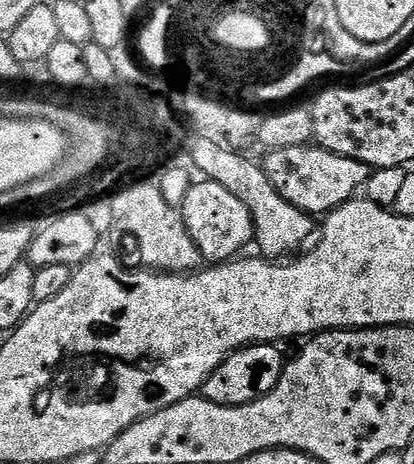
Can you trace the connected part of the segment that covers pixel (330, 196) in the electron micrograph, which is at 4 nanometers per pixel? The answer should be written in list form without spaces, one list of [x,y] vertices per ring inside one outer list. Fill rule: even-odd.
[[[312,143],[269,150],[264,155],[263,169],[275,190],[299,211],[309,213],[313,218],[324,217],[354,199],[366,187],[371,173],[368,164],[355,158],[343,158]]]

